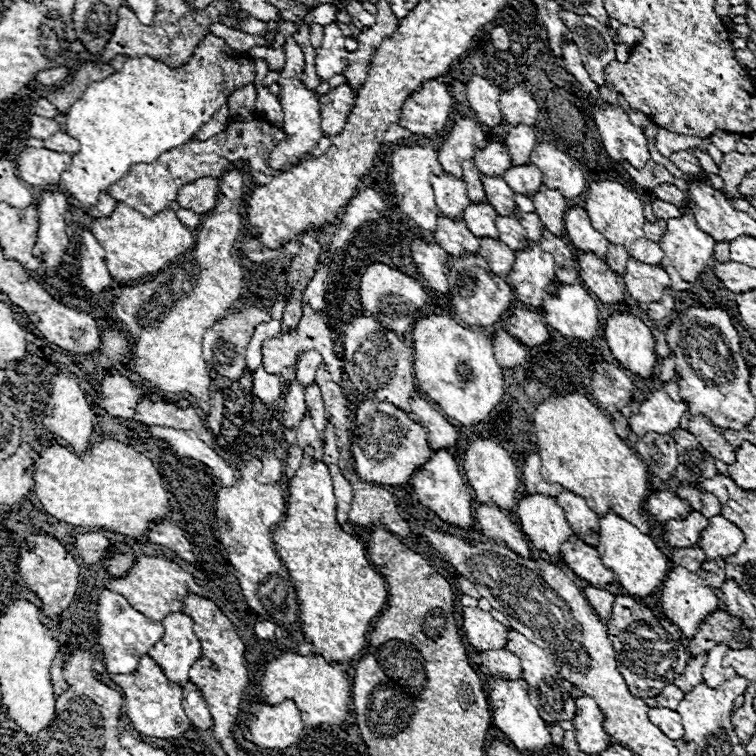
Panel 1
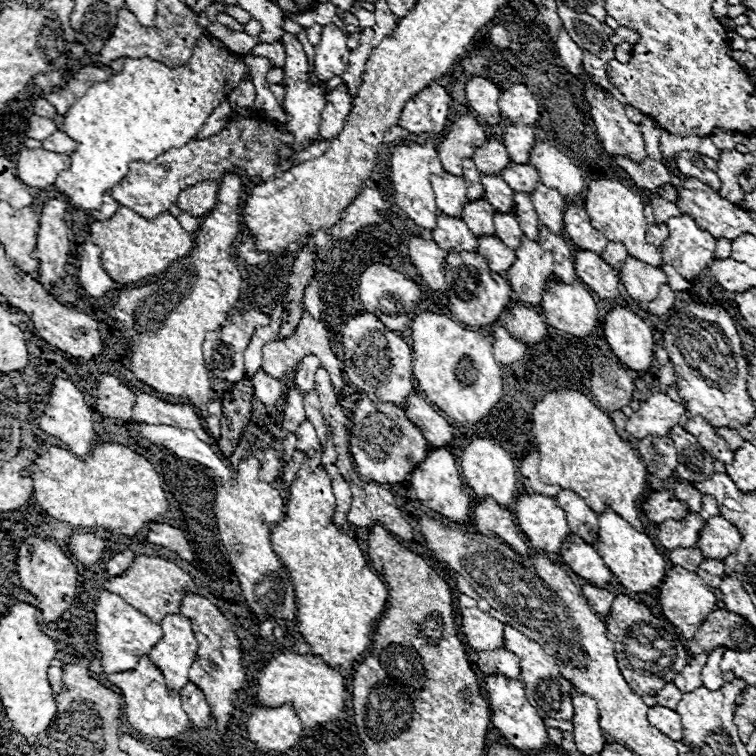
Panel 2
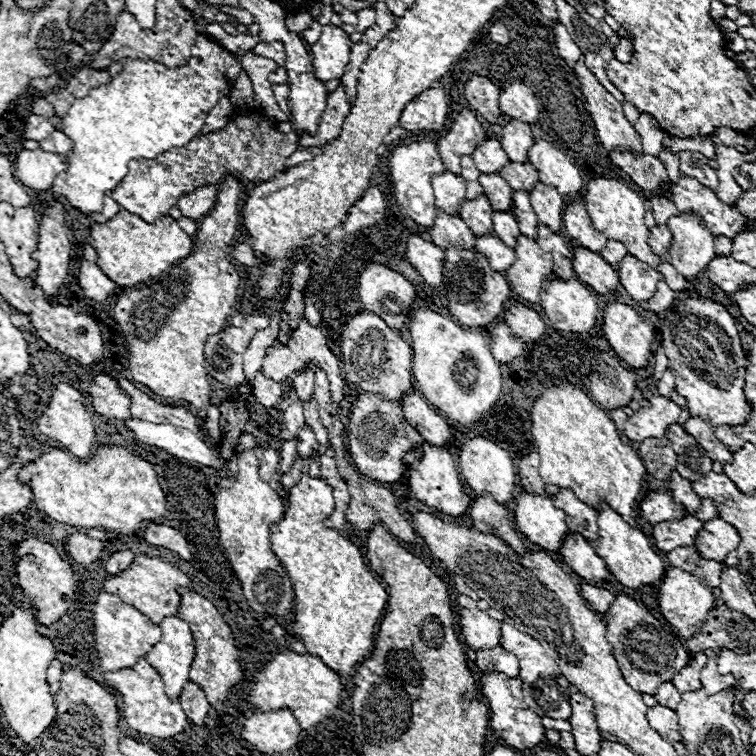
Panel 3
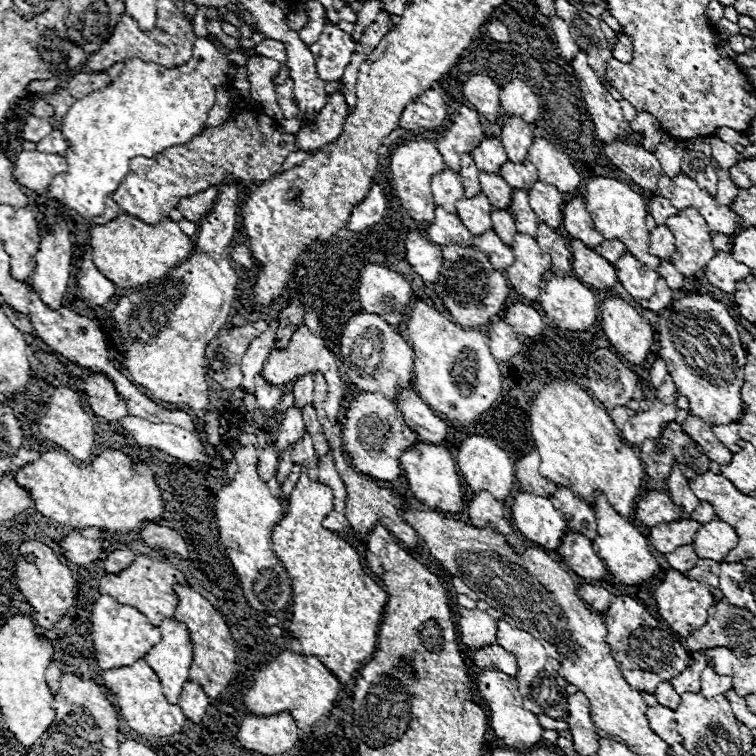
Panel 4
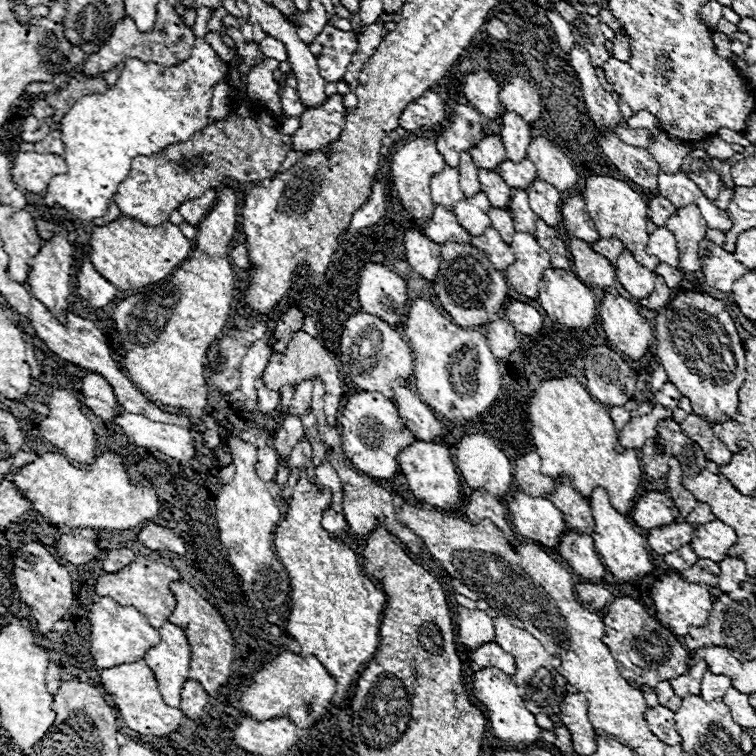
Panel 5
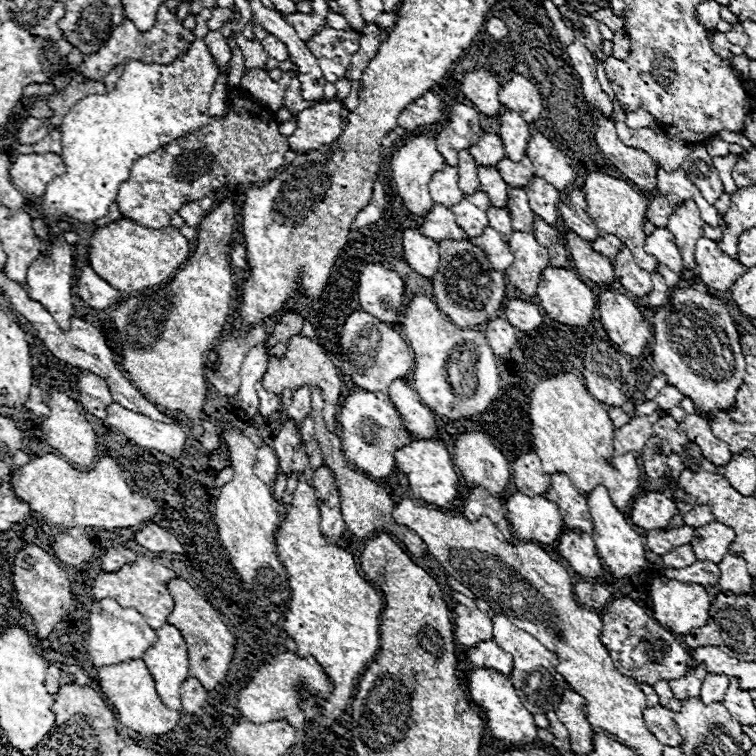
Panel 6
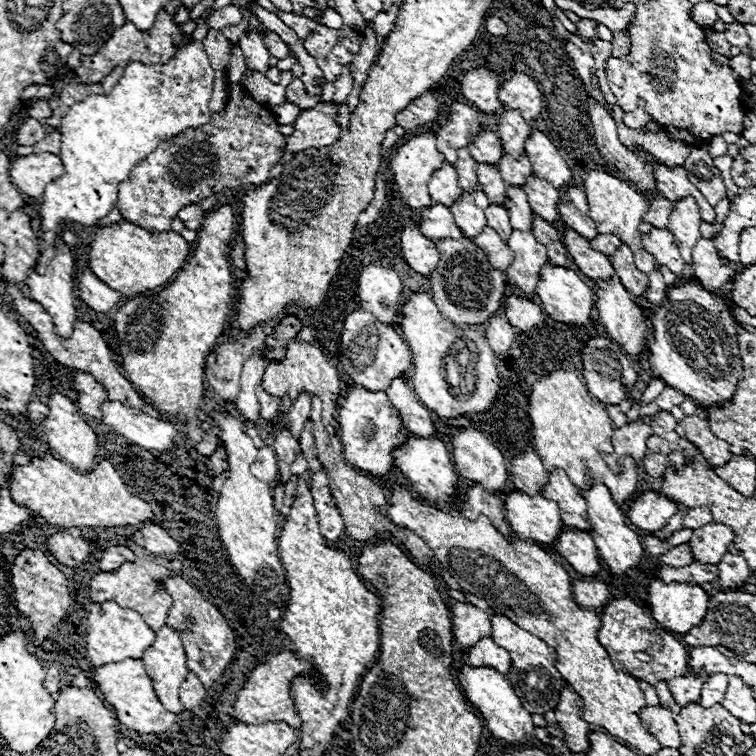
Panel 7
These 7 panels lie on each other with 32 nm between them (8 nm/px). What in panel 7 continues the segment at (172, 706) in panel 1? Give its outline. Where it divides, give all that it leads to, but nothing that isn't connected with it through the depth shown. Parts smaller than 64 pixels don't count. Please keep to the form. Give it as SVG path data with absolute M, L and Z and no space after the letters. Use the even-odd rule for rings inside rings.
M128 658L124 662L112 662L112 664L98 666L98 668L94 668L92 678L94 678L98 690L102 692L104 700L114 706L116 718L126 728L136 730L140 734L158 734L158 732L166 732L174 724L176 714L166 712L162 708L162 704L158 702L158 698L154 694L154 688L152 688L152 680L144 670L142 660Z

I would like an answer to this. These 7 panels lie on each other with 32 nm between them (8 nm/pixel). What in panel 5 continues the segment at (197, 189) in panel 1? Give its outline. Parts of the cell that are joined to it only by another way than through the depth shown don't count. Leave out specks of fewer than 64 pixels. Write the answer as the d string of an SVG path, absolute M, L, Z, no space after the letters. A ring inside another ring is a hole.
M216 190L206 192L206 196L200 196L198 200L186 200L186 204L182 204L182 208L178 208L178 212L182 214L182 218L196 226L208 212L210 208L216 204Z

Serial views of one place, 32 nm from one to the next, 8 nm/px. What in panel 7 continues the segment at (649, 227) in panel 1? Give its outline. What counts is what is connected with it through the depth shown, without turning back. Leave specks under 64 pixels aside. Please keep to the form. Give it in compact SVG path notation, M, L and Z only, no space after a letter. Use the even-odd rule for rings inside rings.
M654 228L650 234L642 236L642 244L644 244L644 250L656 258L658 266L666 266L674 274L684 274L686 262L682 260L674 244L674 236L668 230Z

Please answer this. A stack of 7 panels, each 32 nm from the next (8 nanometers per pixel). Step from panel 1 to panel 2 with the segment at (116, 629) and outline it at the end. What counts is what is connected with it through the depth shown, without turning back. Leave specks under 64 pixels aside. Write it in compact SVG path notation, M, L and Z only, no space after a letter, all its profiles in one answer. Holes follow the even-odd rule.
M106 590L100 592L94 612L96 612L96 650L100 652L104 672L122 672L134 668L138 660L146 656L152 650L152 646L162 638L160 624L150 622L134 606L126 604L118 594Z

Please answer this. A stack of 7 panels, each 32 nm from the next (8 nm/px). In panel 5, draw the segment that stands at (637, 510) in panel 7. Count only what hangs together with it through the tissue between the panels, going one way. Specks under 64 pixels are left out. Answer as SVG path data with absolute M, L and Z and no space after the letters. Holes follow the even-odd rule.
M648 492L646 496L638 498L632 508L632 522L646 530L668 526L676 516L678 508L664 492Z

